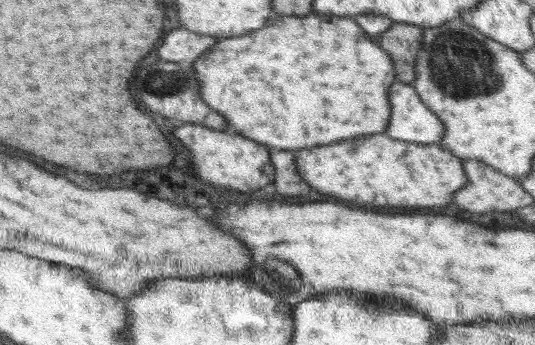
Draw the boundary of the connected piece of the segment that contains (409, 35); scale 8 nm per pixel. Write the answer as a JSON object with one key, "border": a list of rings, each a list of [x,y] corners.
{"border":[[[393,22],[378,43],[390,54],[398,81],[411,84],[416,77],[416,53],[420,51],[424,28],[407,23]]]}

